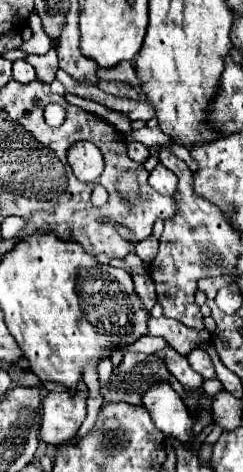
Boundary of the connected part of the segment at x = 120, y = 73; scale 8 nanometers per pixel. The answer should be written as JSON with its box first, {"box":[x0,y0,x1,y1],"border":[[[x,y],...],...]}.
{"box":[98,61,140,91],"border":[[[122,61],[122,63],[118,63],[118,65],[112,67],[112,69],[100,69],[100,67],[98,67],[98,75],[100,75],[100,79],[106,79],[106,81],[110,81],[110,79],[126,81],[126,83],[134,85],[136,91],[140,91],[140,79],[138,79],[136,73],[134,73],[132,61]]]}

